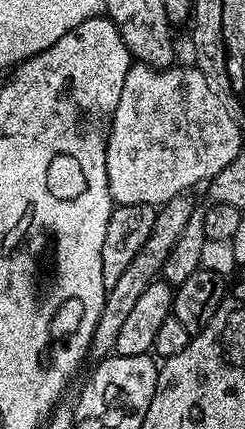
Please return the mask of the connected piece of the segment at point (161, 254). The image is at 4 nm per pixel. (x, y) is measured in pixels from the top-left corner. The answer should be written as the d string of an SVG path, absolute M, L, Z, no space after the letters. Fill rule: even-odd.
M185 194L177 195L157 208L156 225L152 225L152 233L148 241L144 241L140 253L136 253L135 259L128 265L128 269L124 269L124 274L117 279L116 285L108 288L104 309L100 309L100 321L90 342L88 355L91 360L101 361L114 351L116 337L120 334L120 325L124 325L130 310L140 298L140 293L144 293L144 289L148 289L148 285L161 276L162 266L168 253L172 253L176 241L180 241L180 233L184 233L184 225L188 225L188 221L196 214L196 207L193 207L186 198Z

